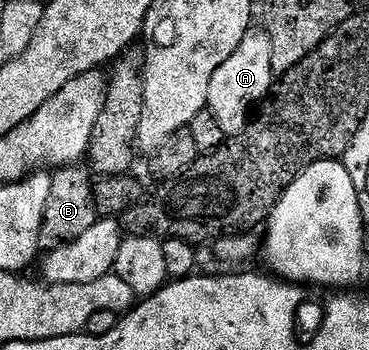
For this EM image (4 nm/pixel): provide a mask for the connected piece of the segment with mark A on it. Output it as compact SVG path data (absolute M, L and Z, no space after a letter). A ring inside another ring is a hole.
M251 30L244 42L236 46L232 58L212 74L212 86L208 86L208 110L220 122L227 138L239 136L251 119L250 107L261 105L270 95L276 83L276 73L272 70L272 46L265 31Z

